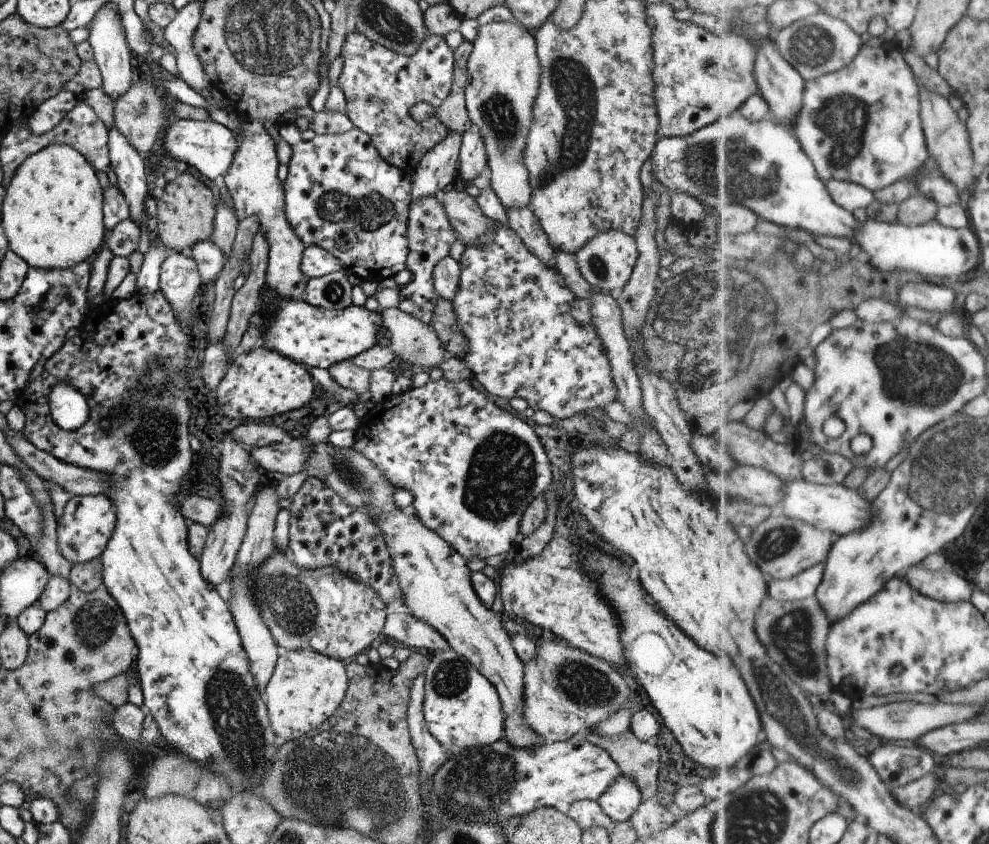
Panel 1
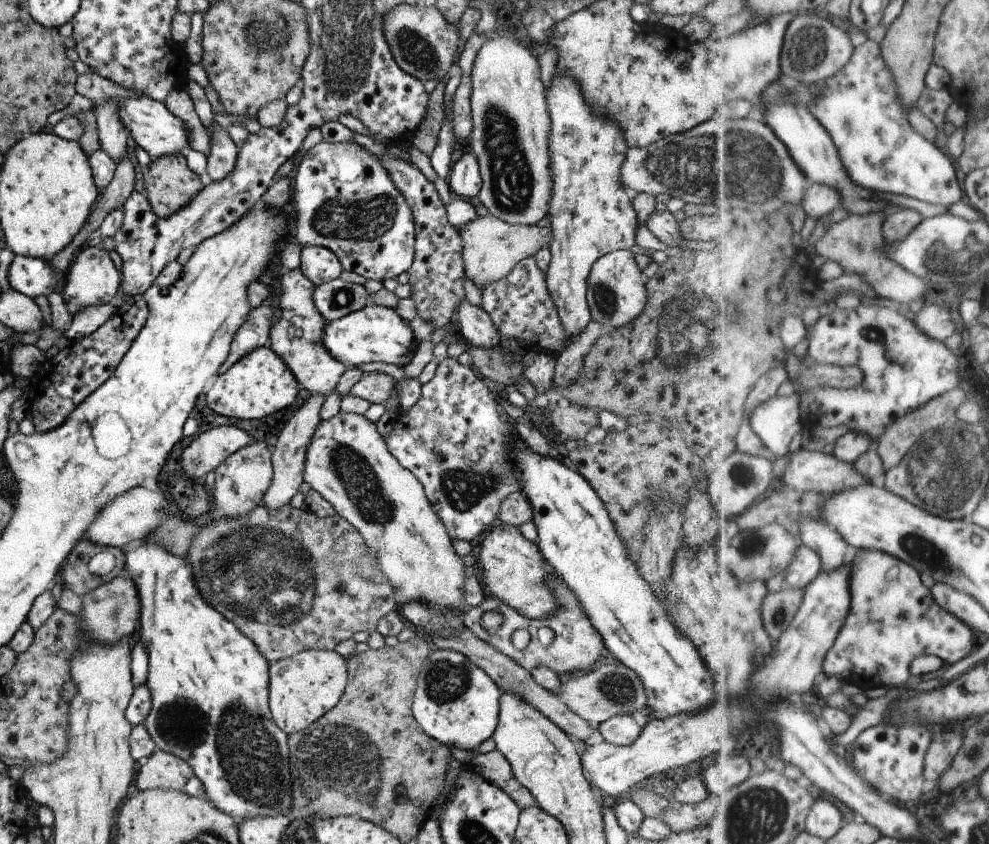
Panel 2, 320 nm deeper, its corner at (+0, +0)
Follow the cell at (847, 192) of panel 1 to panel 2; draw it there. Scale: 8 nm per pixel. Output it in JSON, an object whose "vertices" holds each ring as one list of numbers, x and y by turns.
{"vertices":[[813,183,807,189,807,196,801,205,806,210,807,216,818,219,841,207,842,198,839,191,832,186]]}

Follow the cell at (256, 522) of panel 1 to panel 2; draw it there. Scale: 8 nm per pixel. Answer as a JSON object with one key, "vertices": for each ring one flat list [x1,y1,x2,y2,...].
{"vertices":[[310,394,282,426,282,429,276,436,276,441,270,446,272,477,270,485,262,496,262,504,266,507,280,509,293,498,293,495,297,492,297,488,299,488,299,484,303,481,306,448,310,438,313,436,314,430,317,428,319,422,321,422,319,419,319,408,323,404,324,397,320,394]]}

